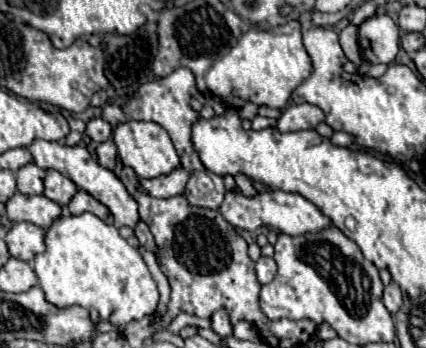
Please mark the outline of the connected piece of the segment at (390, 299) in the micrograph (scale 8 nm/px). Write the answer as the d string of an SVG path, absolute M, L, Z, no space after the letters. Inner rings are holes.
M390 282L388 286L384 286L382 302L384 302L384 306L388 308L388 312L392 312L392 314L396 314L396 310L402 306L402 294L400 294L400 288L398 288L394 282Z

